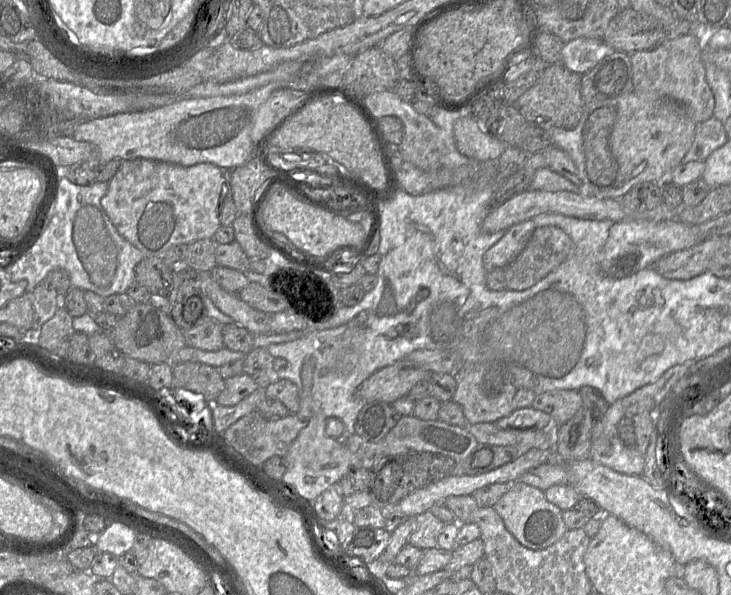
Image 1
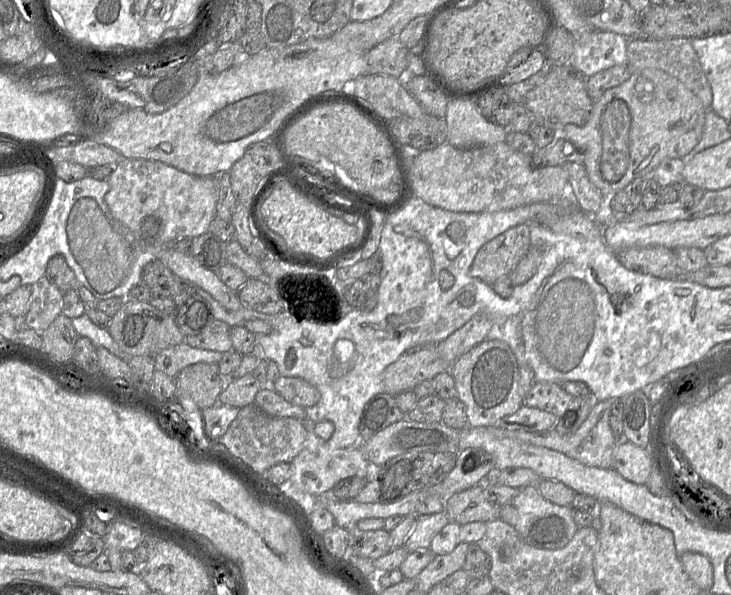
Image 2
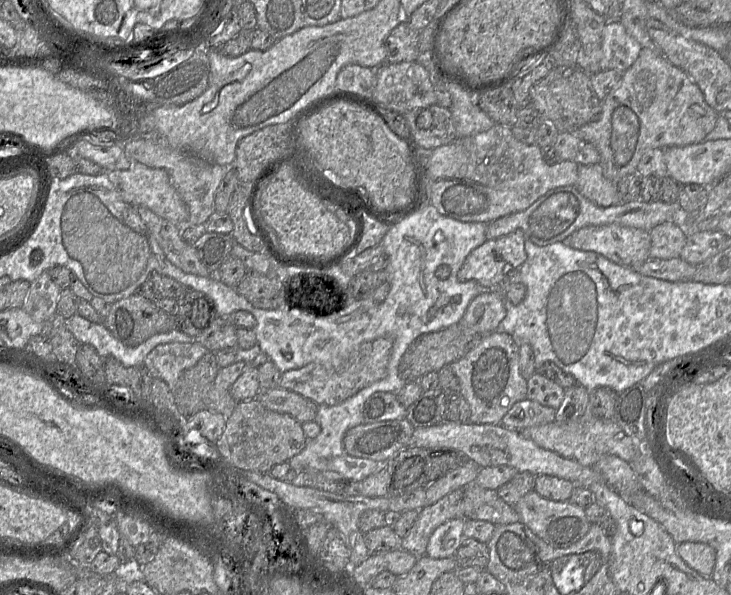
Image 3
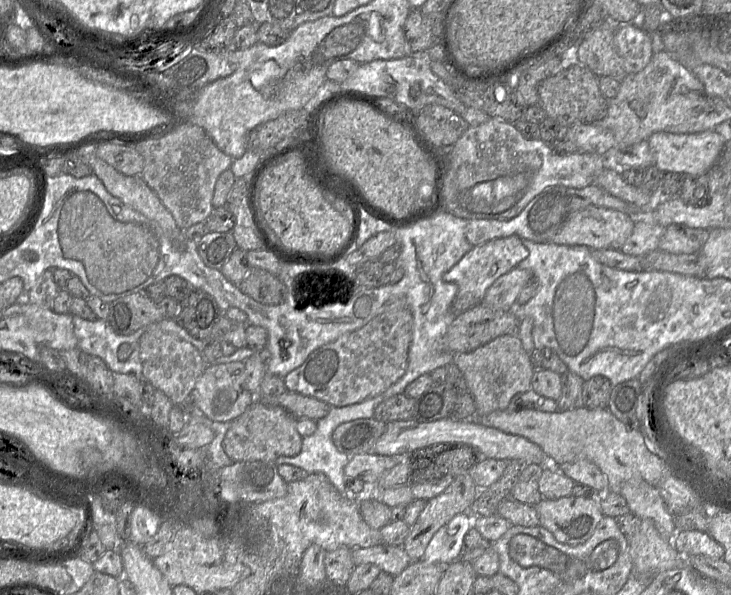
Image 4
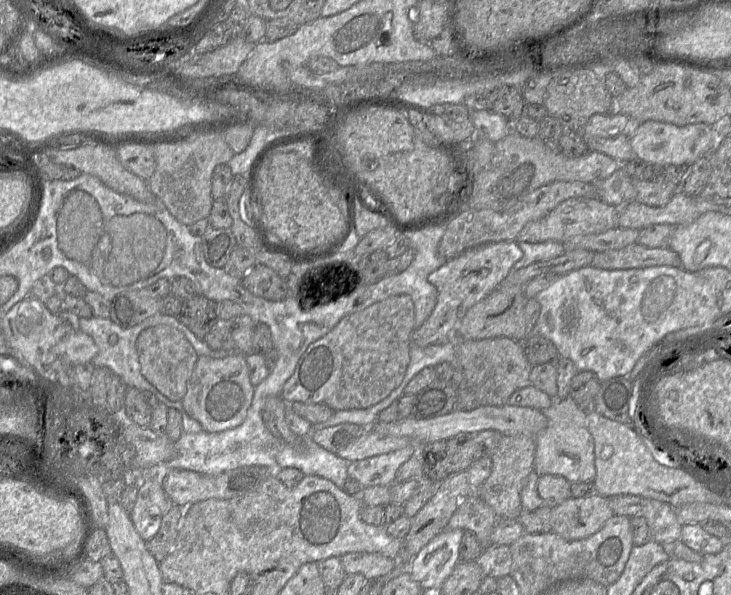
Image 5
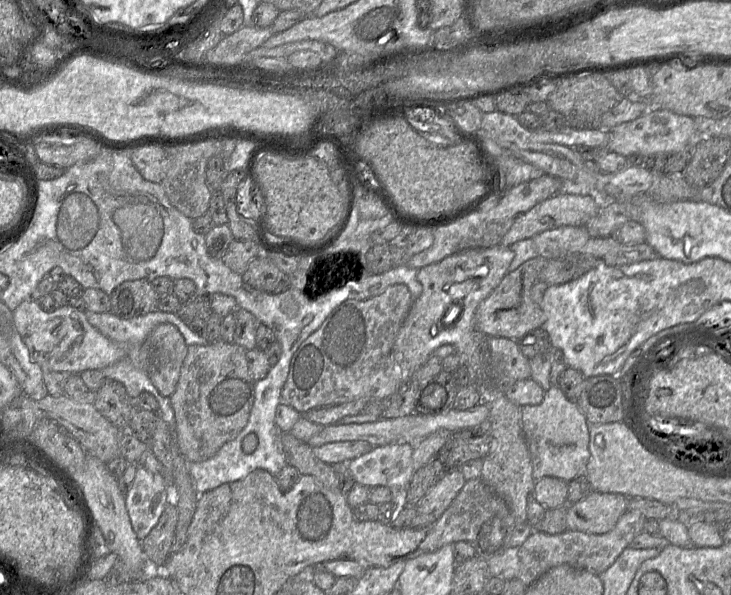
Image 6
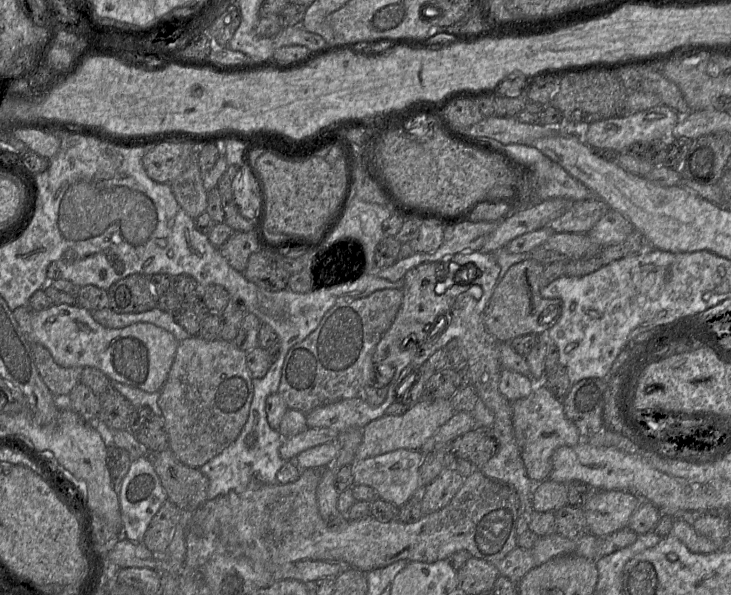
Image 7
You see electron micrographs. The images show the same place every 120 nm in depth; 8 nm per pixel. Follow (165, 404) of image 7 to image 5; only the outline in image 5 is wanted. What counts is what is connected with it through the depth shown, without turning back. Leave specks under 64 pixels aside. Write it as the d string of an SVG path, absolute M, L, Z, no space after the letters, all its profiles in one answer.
M244 354L215 359L199 356L187 383L187 392L182 399L186 413L198 421L208 433L218 433L240 426L246 419L252 404L254 389Z

